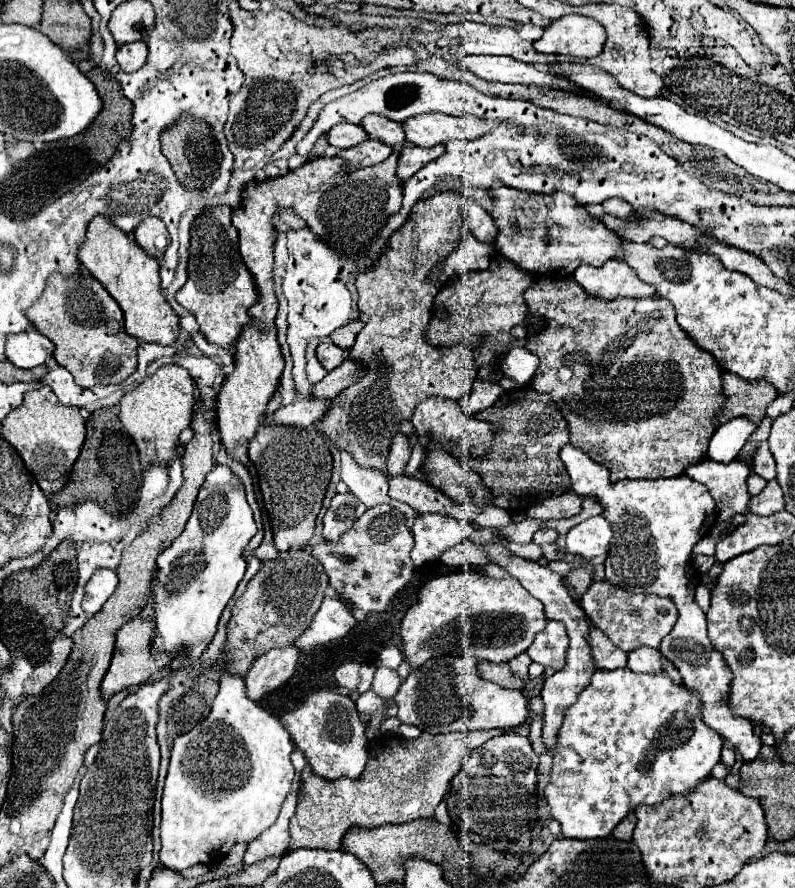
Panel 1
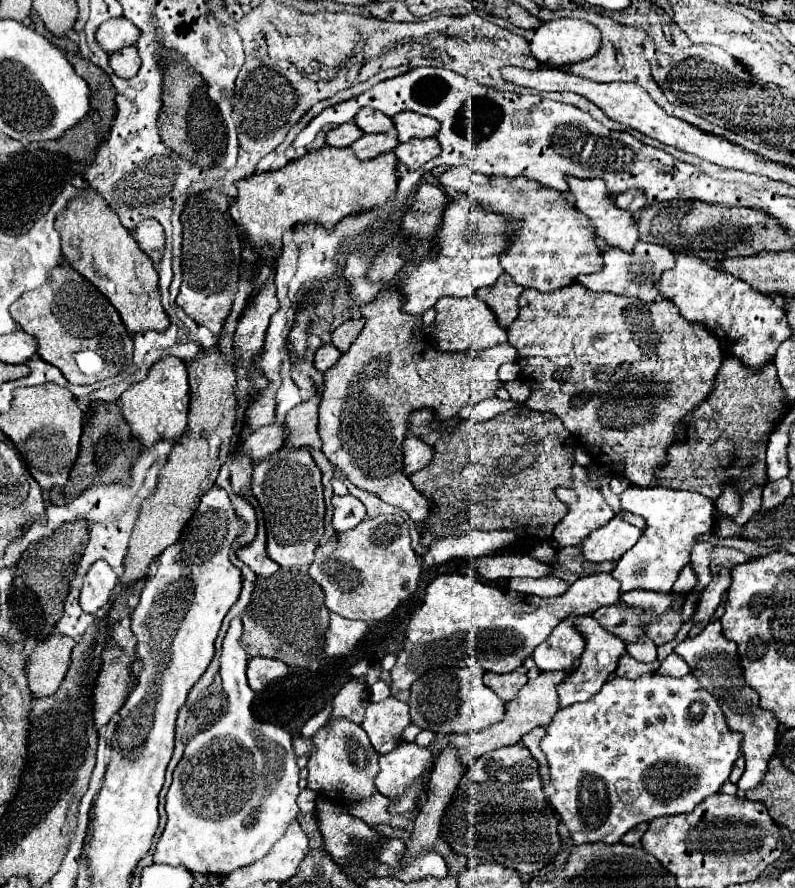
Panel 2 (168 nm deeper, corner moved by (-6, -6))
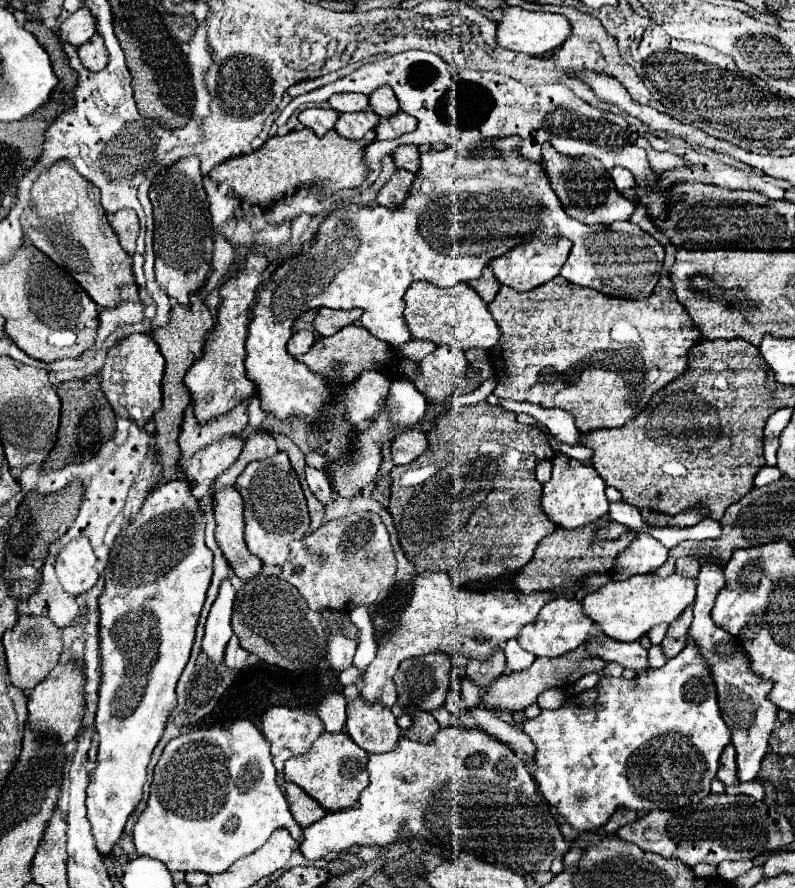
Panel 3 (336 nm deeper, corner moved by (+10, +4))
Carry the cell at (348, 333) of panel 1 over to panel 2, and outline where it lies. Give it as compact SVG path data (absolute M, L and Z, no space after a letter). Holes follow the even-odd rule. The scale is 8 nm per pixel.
M362 318L346 320L342 326L338 326L332 332L332 346L336 346L340 352L346 352L350 348L350 344L358 338L362 328L364 328L364 320Z

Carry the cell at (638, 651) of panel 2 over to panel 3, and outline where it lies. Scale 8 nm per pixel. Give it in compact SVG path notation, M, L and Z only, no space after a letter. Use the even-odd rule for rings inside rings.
M656 574L632 576L628 580L610 580L598 592L588 594L582 600L584 612L602 628L608 638L620 642L634 642L644 636L656 624L674 622L690 604L694 604L696 584L692 578L672 574L668 578L658 578Z

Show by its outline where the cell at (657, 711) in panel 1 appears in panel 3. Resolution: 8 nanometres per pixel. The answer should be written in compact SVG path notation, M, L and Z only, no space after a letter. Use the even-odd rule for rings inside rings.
M688 640L676 658L648 672L648 676L636 676L632 680L602 676L596 688L570 696L558 710L542 710L536 718L526 720L522 730L536 744L534 778L540 794L576 830L604 826L618 808L648 812L678 810L692 802L698 804L710 794L718 758L730 744L730 728L720 714L708 662L700 656L700 648L692 640Z

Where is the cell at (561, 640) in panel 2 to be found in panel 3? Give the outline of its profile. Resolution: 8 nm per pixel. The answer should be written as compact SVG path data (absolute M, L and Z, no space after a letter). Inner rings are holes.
M558 596L554 600L550 600L542 610L540 616L536 618L536 622L524 626L520 630L518 642L524 650L536 654L536 656L548 656L548 658L556 658L562 656L566 652L576 650L580 644L584 644L590 638L590 632L594 630L594 620L590 616L584 614L582 610L582 602L576 598L566 598L566 596Z

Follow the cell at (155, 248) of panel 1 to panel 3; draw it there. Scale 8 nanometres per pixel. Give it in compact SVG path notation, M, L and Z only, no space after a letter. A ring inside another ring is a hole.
M118 210L116 214L110 216L110 226L114 230L114 234L120 240L120 246L128 252L134 254L136 252L136 238L138 238L138 218L136 212L132 210Z

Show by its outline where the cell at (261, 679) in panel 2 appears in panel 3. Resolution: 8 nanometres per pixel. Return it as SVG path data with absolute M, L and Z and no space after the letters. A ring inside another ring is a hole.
M232 636L230 642L226 644L226 652L224 652L224 662L226 662L226 666L230 666L230 668L234 668L234 670L240 670L246 658L248 658L248 652L238 644L238 638Z

